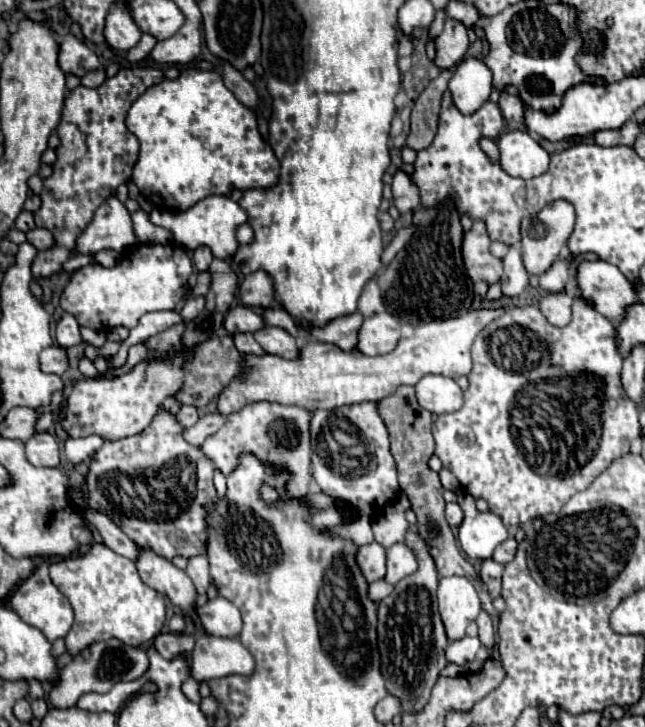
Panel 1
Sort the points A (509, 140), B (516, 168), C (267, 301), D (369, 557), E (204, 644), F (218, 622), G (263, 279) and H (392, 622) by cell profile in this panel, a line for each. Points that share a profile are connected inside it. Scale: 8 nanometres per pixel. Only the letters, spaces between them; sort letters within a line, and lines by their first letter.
A B
C G
D
E
F
H

